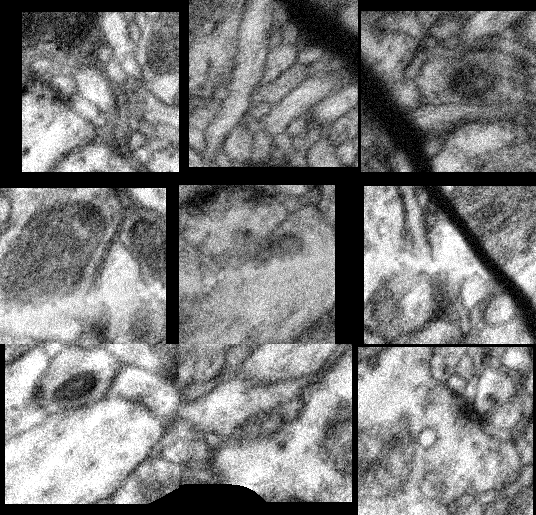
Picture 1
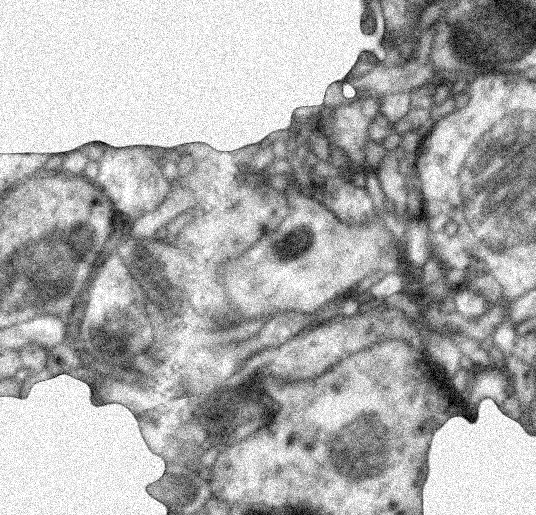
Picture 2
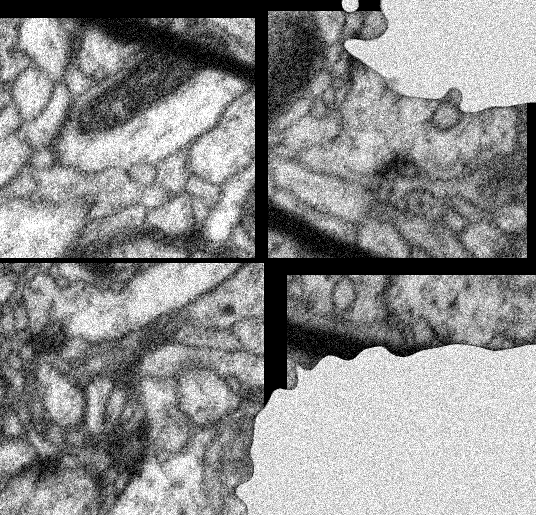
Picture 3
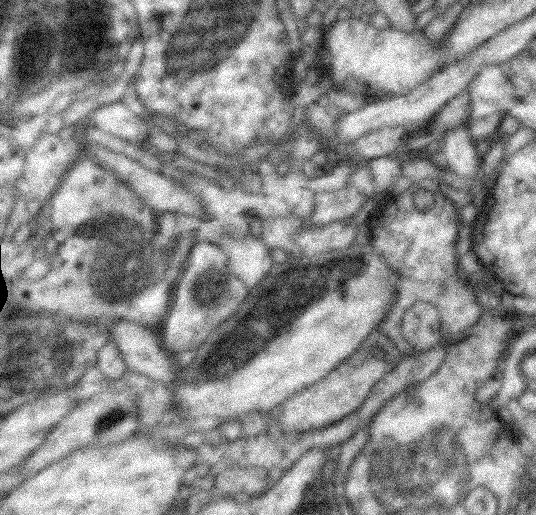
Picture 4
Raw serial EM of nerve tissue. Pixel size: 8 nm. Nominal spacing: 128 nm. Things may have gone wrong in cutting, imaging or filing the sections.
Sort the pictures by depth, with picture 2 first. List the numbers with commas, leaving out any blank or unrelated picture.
2, 1, 4, 3

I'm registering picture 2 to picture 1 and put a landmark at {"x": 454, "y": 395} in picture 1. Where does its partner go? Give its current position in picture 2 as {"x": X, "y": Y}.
{"x": 444, "y": 389}

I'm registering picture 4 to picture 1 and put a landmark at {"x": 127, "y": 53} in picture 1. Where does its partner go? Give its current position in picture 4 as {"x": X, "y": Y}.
{"x": 139, "y": 66}

